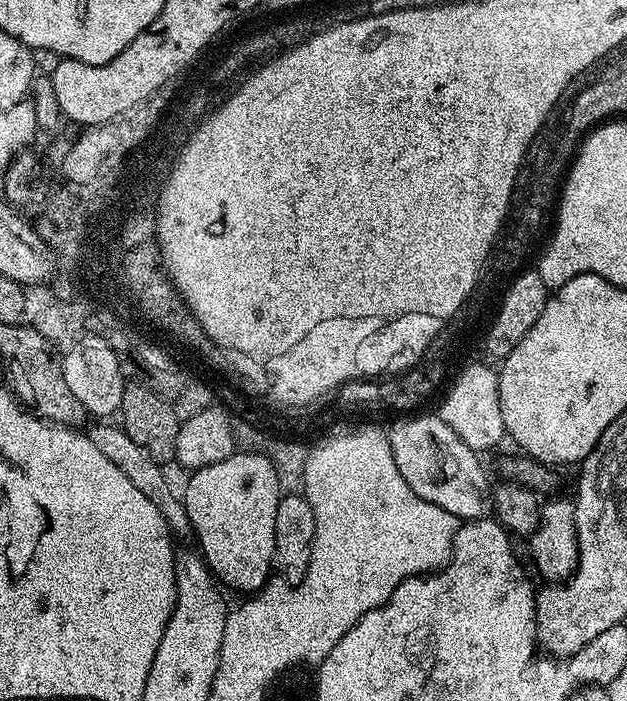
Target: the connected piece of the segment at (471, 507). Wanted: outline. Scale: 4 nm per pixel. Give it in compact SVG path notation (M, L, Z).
M443 415L436 416L412 416L409 420L400 420L393 428L387 429L390 450L394 454L394 462L398 466L398 474L406 478L406 486L418 494L426 502L434 506L442 506L450 514L454 514L457 520L467 522L470 520L485 519L493 511L492 494L493 485L488 485L488 472L484 469L481 457L454 430L450 430L448 423L444 421Z

